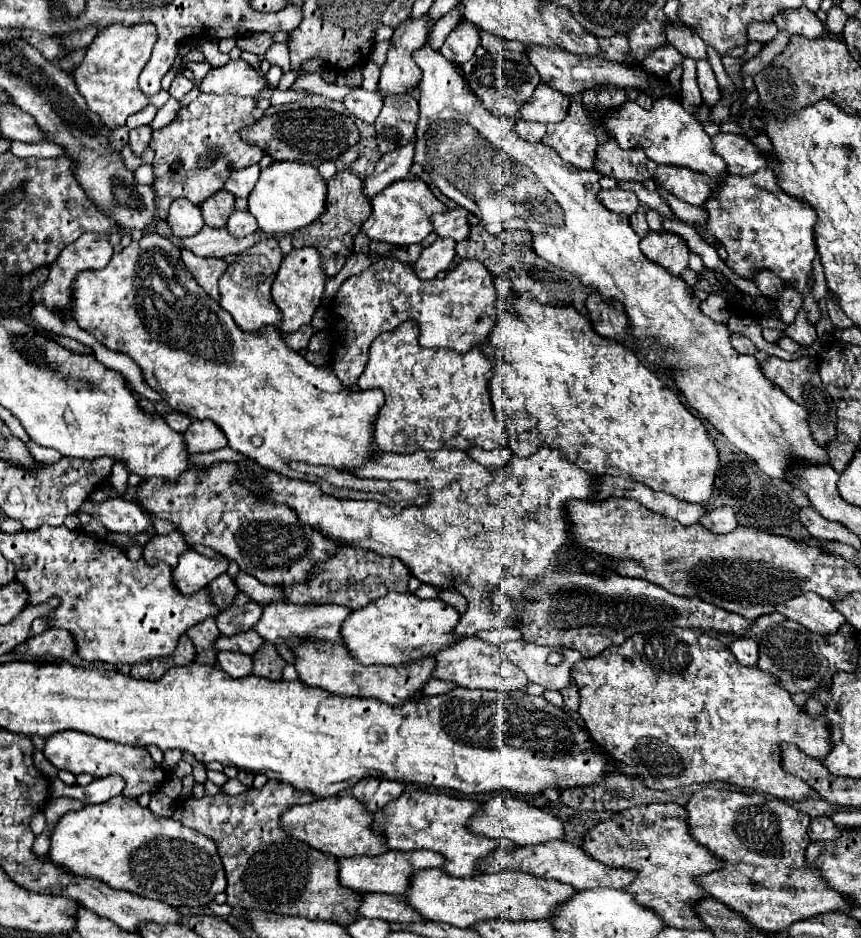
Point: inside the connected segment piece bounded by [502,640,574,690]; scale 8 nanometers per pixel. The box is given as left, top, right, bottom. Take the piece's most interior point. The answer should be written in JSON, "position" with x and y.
{"position":[531,659]}

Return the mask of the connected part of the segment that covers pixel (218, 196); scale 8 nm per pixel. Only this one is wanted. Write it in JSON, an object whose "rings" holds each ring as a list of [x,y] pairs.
{"rings":[[[220,190],[212,194],[202,206],[202,216],[206,226],[210,228],[224,228],[228,222],[228,216],[234,212],[234,196],[228,190]]]}

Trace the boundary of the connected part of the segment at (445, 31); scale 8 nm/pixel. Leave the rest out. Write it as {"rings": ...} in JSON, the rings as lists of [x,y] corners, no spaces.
{"rings":[[[458,4],[452,12],[448,12],[442,20],[438,20],[436,22],[436,26],[432,28],[432,34],[430,34],[430,40],[428,40],[428,44],[432,46],[432,48],[440,48],[442,44],[444,44],[444,40],[448,38],[448,34],[454,30],[454,26],[460,22],[460,8],[462,8],[462,4]]]}

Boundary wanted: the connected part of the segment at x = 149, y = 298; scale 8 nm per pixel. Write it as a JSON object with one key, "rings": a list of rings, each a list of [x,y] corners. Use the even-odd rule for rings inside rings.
{"rings":[[[150,234],[150,236],[142,236],[138,242],[130,242],[122,252],[114,254],[112,260],[108,262],[108,266],[104,270],[86,270],[86,272],[80,272],[80,276],[76,278],[76,284],[72,284],[72,310],[74,310],[74,320],[78,322],[78,326],[86,332],[90,332],[96,340],[100,340],[108,350],[114,350],[114,352],[122,352],[122,354],[128,354],[140,368],[142,368],[142,374],[144,374],[144,380],[146,384],[164,394],[164,400],[176,410],[176,412],[182,412],[190,418],[196,418],[196,420],[212,420],[228,438],[228,446],[234,448],[236,452],[256,460],[262,468],[268,468],[272,472],[278,472],[282,476],[288,476],[288,478],[296,478],[298,472],[290,470],[286,464],[288,460],[296,460],[296,462],[306,462],[306,464],[322,464],[322,466],[332,466],[332,468],[346,468],[346,466],[360,466],[364,462],[370,460],[376,444],[372,440],[372,434],[374,434],[374,428],[372,428],[372,418],[378,414],[378,408],[382,406],[384,402],[384,396],[378,388],[372,388],[372,390],[362,390],[362,392],[352,392],[348,390],[348,394],[342,394],[344,392],[344,386],[342,382],[336,378],[334,372],[330,372],[330,368],[318,368],[310,362],[306,362],[306,358],[300,354],[300,352],[294,352],[286,346],[284,338],[278,334],[276,326],[264,326],[262,332],[242,332],[242,328],[232,320],[232,316],[220,308],[220,304],[216,300],[212,300],[194,280],[194,276],[188,272],[188,268],[182,264],[180,260],[180,248],[160,236],[160,234]],[[254,436],[260,436],[262,438],[262,444],[256,446],[252,442]]]}

